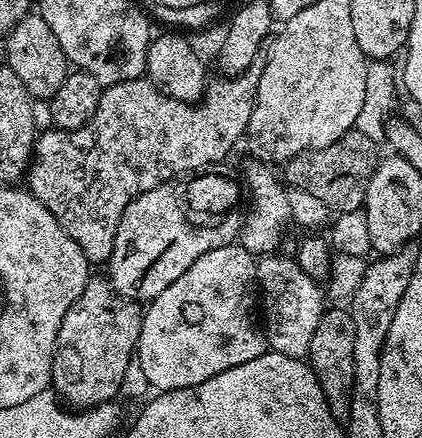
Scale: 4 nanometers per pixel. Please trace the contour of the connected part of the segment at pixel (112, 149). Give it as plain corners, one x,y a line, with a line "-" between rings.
262,51
243,74
224,80
225,84
213,95
213,111
217,115
209,115
208,109
202,105
168,99
156,91
145,77
108,84
101,92
98,108
90,117
88,126
74,131
45,129
49,131
42,130
38,134
27,172
28,190
56,217
59,225
63,225
71,241
83,249
90,264
108,264
123,209
127,209
131,200
171,178
212,168
220,159
228,157
229,150
240,141
241,135
243,139
249,130
253,102
257,100
259,77
266,67
267,59
268,54

